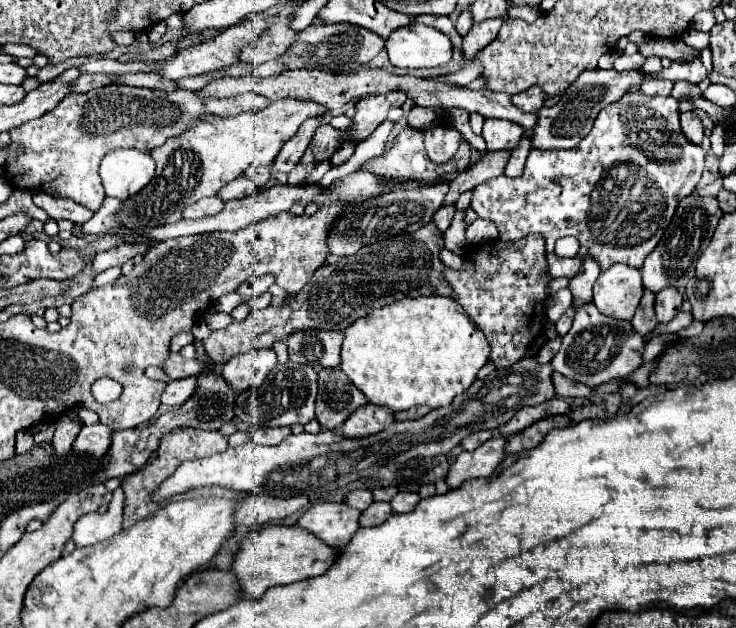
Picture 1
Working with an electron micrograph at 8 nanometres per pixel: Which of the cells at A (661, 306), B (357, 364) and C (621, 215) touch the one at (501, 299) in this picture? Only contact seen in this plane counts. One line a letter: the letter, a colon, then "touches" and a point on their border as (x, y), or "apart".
A: apart
B: touches (475, 324)
C: touches (543, 248)

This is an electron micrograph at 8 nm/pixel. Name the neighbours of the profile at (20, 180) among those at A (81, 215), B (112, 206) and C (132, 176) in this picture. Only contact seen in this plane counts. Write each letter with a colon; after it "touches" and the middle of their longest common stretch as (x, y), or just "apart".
A: touches (65, 197)
B: touches (101, 205)
C: touches (106, 154)

